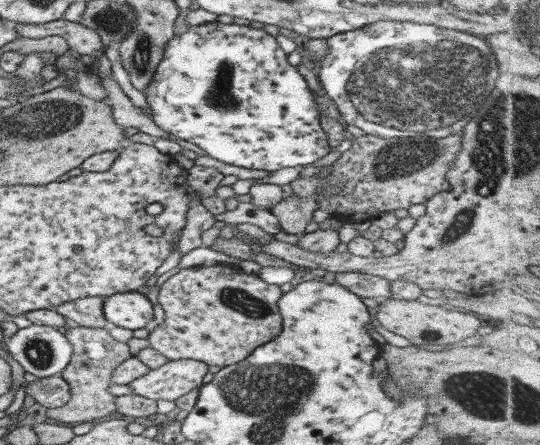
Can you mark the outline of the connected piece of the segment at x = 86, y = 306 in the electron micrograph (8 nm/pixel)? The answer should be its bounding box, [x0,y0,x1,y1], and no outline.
[54,296,109,329]

